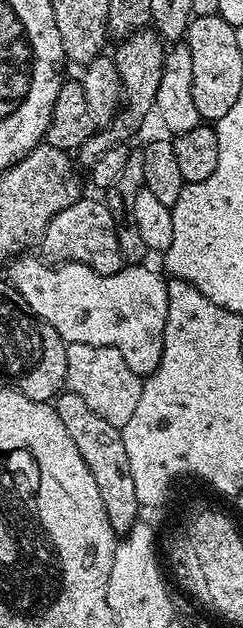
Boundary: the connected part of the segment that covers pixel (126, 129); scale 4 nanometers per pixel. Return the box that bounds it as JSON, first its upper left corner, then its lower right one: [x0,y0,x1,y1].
[78,27,166,166]

